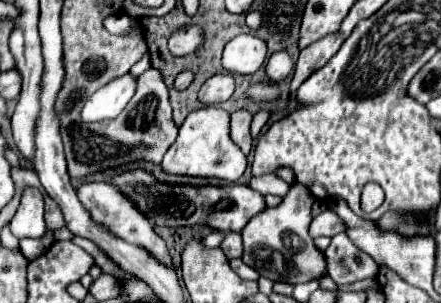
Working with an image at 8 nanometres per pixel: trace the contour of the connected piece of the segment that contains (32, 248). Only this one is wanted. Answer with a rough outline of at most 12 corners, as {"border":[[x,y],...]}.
{"border":[[53,232],[43,238],[19,240],[23,256],[29,260],[41,256],[55,242]]}

